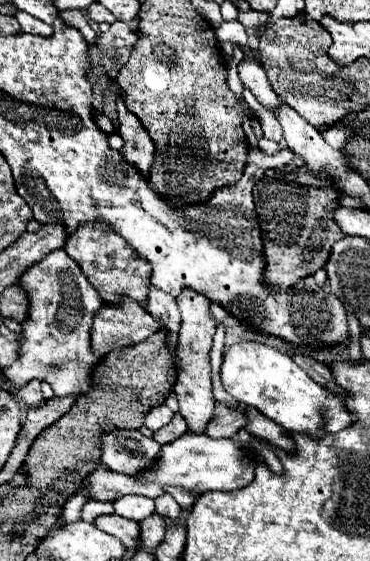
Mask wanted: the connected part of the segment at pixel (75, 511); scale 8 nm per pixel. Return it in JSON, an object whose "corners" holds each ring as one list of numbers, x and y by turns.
{"corners":[[77,491,63,507,63,513,61,513,61,519,59,519,59,525,61,523,69,523,69,521,77,521,81,519,81,507,87,503,85,495,81,495,81,491]]}

